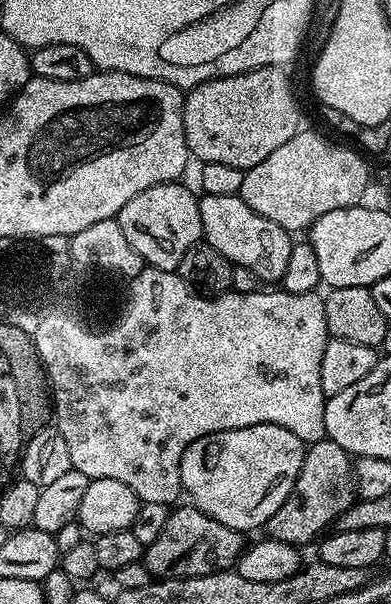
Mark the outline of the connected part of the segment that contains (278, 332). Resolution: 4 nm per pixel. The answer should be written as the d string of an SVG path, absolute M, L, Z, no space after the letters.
M146 266L138 275L131 277L131 287L134 290L135 297L132 299L131 311L128 312L129 321L124 327L124 331L118 334L108 333L108 340L100 340L100 338L86 338L82 342L62 342L62 334L58 334L58 328L40 328L40 331L34 336L36 352L40 356L40 363L44 366L44 375L48 378L50 385L50 395L54 405L54 426L62 434L62 439L66 441L67 448L70 449L70 462L73 468L77 468L82 474L86 474L89 480L97 480L98 478L114 478L118 482L130 486L130 490L134 490L134 494L143 503L158 502L159 504L175 505L179 496L182 496L180 486L180 459L186 449L194 443L198 438L209 436L215 432L225 432L226 430L234 430L235 428L245 428L246 426L258 426L259 424L273 424L274 426L282 426L282 430L290 430L290 434L294 434L305 445L316 444L318 441L325 439L324 434L324 401L326 399L322 390L322 350L326 350L328 341L328 327L326 326L326 310L324 309L324 301L316 292L307 292L306 294L290 294L283 290L275 290L276 292L236 292L237 290L229 290L222 296L207 297L196 289L190 287L176 272L167 272L161 268L153 268Z

